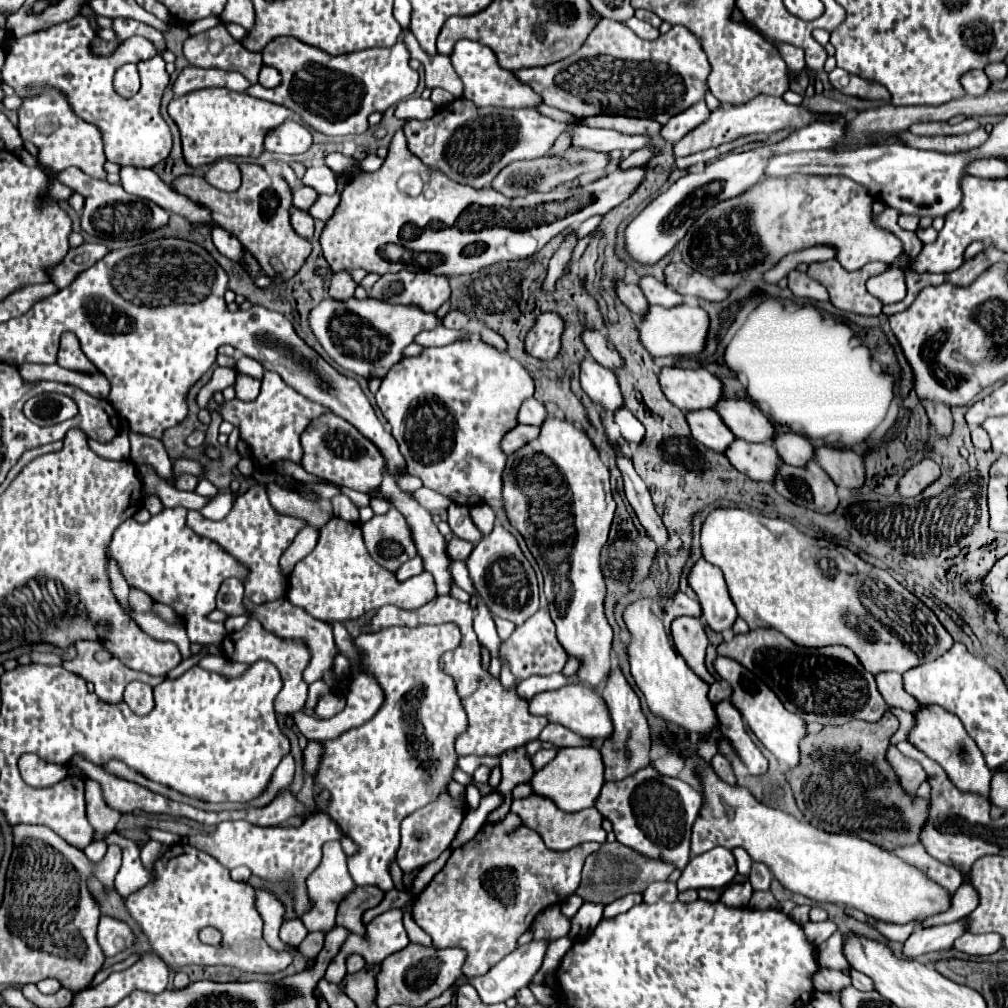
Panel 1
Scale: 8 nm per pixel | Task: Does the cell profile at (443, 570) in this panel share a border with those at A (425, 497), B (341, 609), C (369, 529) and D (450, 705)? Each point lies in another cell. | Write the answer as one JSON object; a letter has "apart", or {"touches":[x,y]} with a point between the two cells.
{"A":{"touches":[421,505]},"B":{"touches":[433,580]},"C":{"touches":[409,527]},"D":"apart"}

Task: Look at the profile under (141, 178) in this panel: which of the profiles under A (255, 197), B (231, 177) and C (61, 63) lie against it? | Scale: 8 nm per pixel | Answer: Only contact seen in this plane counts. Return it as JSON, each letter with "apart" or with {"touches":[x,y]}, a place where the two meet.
{"A":{"touches":[196,201]},"B":"apart","C":{"touches":[137,166]}}

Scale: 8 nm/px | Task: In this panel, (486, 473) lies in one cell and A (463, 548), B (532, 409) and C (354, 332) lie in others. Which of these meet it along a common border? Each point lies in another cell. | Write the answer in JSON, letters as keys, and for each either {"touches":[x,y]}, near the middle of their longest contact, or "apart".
{"A":"apart","B":{"touches":[519,409]},"C":{"touches":[391,367]}}

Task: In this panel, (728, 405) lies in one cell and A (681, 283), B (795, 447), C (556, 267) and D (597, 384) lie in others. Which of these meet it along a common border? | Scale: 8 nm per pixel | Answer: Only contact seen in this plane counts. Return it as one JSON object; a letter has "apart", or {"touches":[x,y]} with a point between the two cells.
{"A":"apart","B":{"touches":[775,436]},"C":"apart","D":"apart"}

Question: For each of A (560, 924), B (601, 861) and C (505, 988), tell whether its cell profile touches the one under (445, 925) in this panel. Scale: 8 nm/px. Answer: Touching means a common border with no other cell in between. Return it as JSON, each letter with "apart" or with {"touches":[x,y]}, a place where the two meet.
{"A":{"touches":[549,906]},"B":{"touches":[582,867]},"C":{"touches":[490,968]}}

